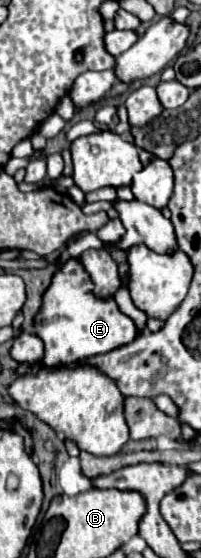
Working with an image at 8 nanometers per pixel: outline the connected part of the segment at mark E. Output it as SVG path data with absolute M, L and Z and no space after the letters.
M70 257L52 275L48 289L42 295L42 307L34 317L34 329L44 343L42 363L48 367L102 355L128 345L138 337L136 323L118 309L114 297L100 299L94 295L94 283L78 257Z

